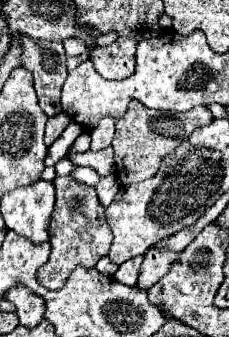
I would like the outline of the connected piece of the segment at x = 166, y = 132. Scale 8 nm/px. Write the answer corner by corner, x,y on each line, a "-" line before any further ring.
131,101
127,113
117,121
117,133
113,137
113,151
115,151
115,175
123,185
139,183
155,175
159,169
161,159
171,153
177,145
181,145
197,127
211,123
213,115
207,107
195,107
187,113
173,113
163,115
163,111
147,109
139,101

